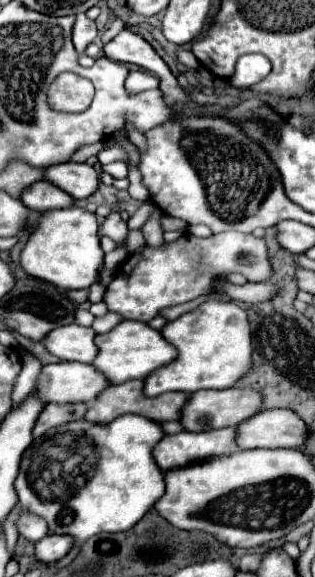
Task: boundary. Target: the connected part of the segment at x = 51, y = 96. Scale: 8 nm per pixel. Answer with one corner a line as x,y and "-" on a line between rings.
71,72
59,74
47,92
47,102
57,112
83,112
91,100
93,84

